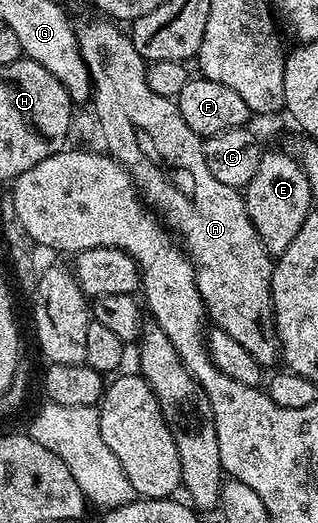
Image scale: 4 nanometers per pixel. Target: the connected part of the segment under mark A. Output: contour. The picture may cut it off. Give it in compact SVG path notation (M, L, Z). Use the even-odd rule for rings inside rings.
M96 19L100 21L88 21L84 26L79 26L76 29L76 38L78 39L78 47L82 59L86 63L86 71L92 80L92 95L90 105L96 108L96 121L100 124L100 133L104 136L103 148L114 158L119 165L124 166L126 172L132 176L132 182L136 185L137 190L145 202L153 210L158 211L159 216L166 222L167 228L182 242L182 248L188 254L192 261L192 266L196 269L196 286L204 300L206 317L215 328L226 331L226 335L242 343L242 347L246 347L246 351L250 351L250 355L254 355L254 359L261 367L269 367L275 361L281 360L280 356L280 340L276 337L276 316L274 315L274 307L272 306L272 266L274 264L273 254L266 251L266 247L262 243L262 239L258 235L258 231L254 231L254 223L250 219L250 215L246 211L246 203L241 190L234 187L226 187L226 183L221 183L216 176L210 175L210 167L206 167L206 155L204 154L204 142L202 138L194 131L190 131L190 127L186 123L186 119L182 119L182 111L178 111L175 100L163 98L157 92L150 91L150 86L146 83L146 71L148 66L142 55L138 55L138 51L134 51L134 43L131 36L127 32L124 33L119 24L111 19Z

